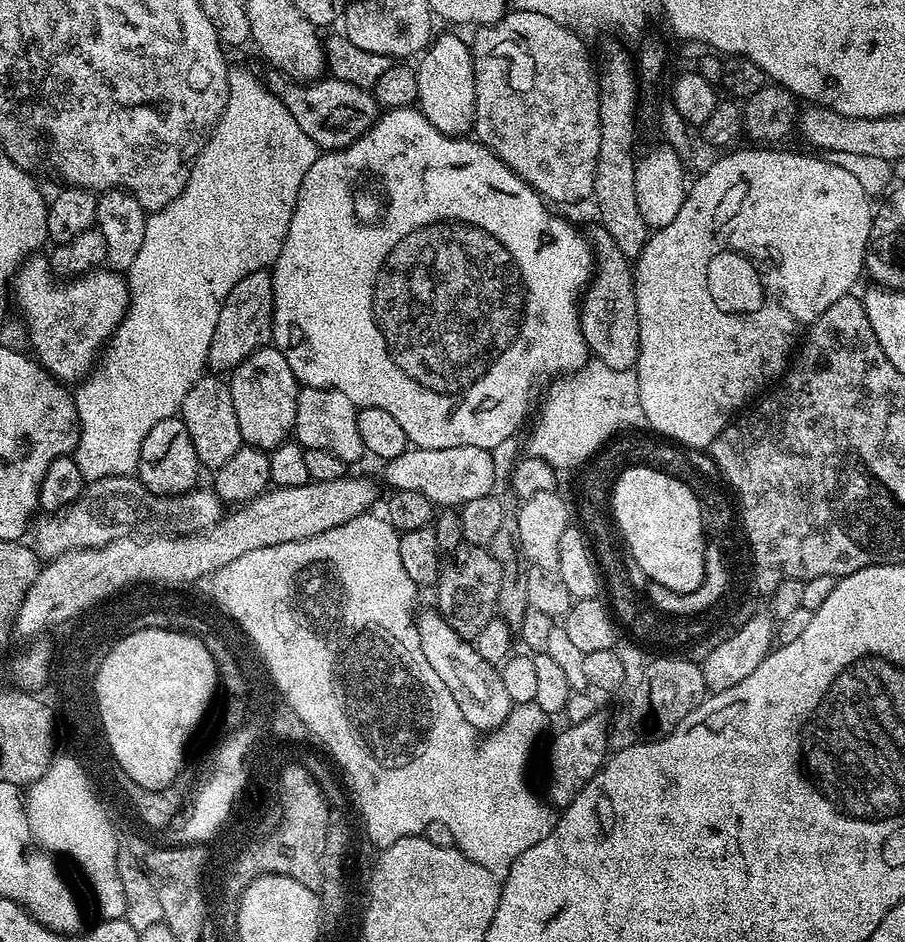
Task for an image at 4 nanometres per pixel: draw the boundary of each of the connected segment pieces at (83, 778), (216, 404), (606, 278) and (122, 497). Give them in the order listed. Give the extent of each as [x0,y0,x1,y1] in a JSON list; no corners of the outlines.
[[23,760,120,919],[178,374,242,470],[580,224,640,371],[34,476,222,558]]

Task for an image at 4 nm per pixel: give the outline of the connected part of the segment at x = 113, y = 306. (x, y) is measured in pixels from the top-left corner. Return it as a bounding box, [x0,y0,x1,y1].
[10,254,129,386]

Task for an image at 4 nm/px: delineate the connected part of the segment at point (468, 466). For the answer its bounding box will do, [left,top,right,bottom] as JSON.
[383,446,498,506]

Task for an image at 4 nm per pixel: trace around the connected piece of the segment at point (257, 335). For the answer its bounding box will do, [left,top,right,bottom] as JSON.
[208,270,272,374]

